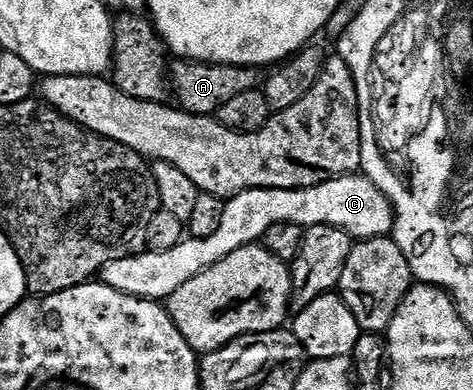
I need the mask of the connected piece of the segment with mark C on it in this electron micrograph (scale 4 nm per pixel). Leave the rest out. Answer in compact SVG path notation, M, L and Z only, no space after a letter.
M359 172L346 174L300 190L251 189L226 199L219 222L210 232L211 242L215 242L217 248L218 262L232 254L238 246L250 246L262 239L263 233L273 224L282 222L304 228L341 228L355 240L390 235L393 230L393 204L372 184L370 177L362 178L361 175Z

